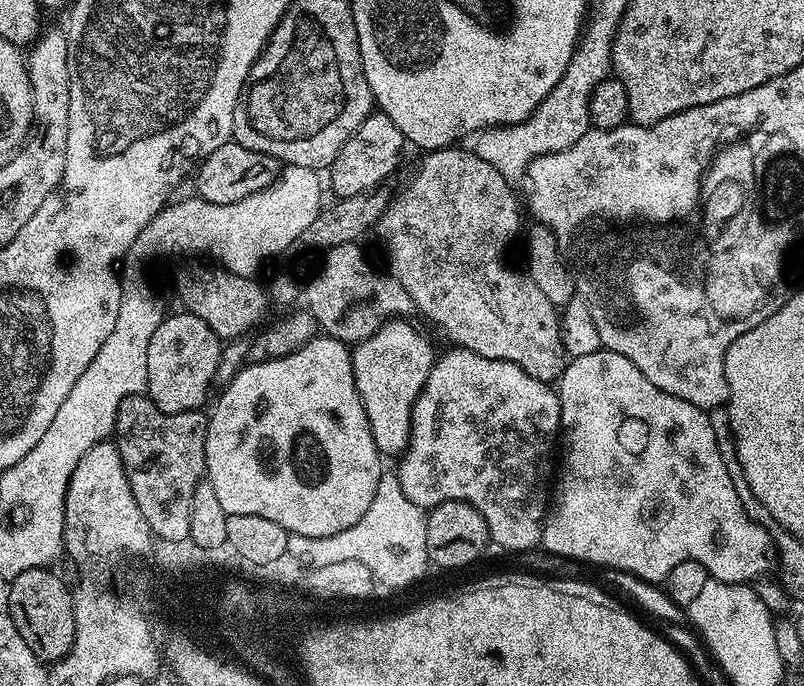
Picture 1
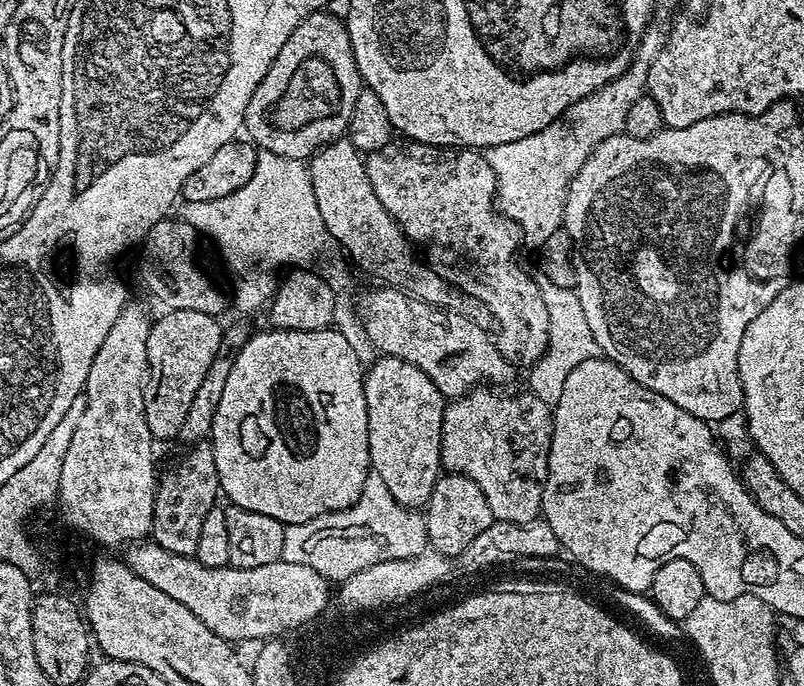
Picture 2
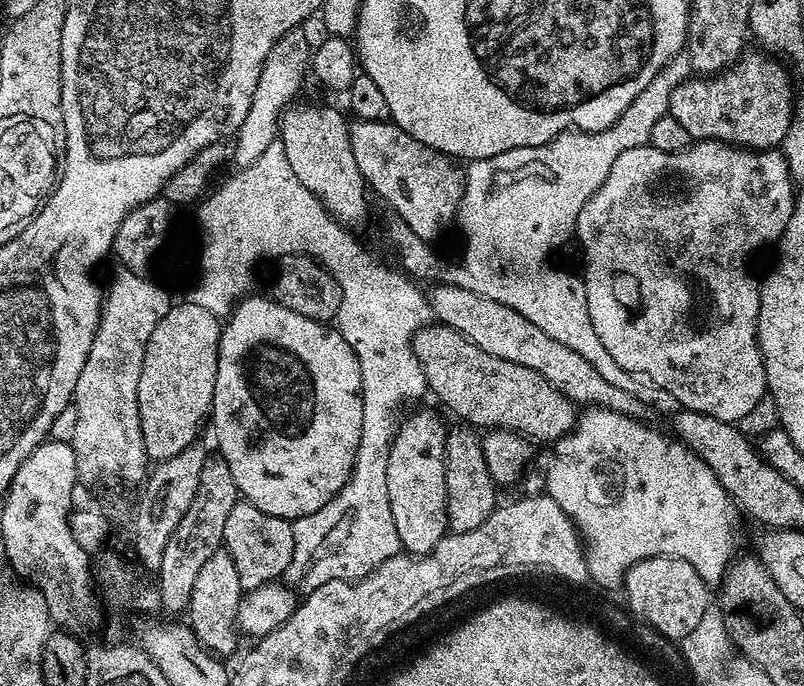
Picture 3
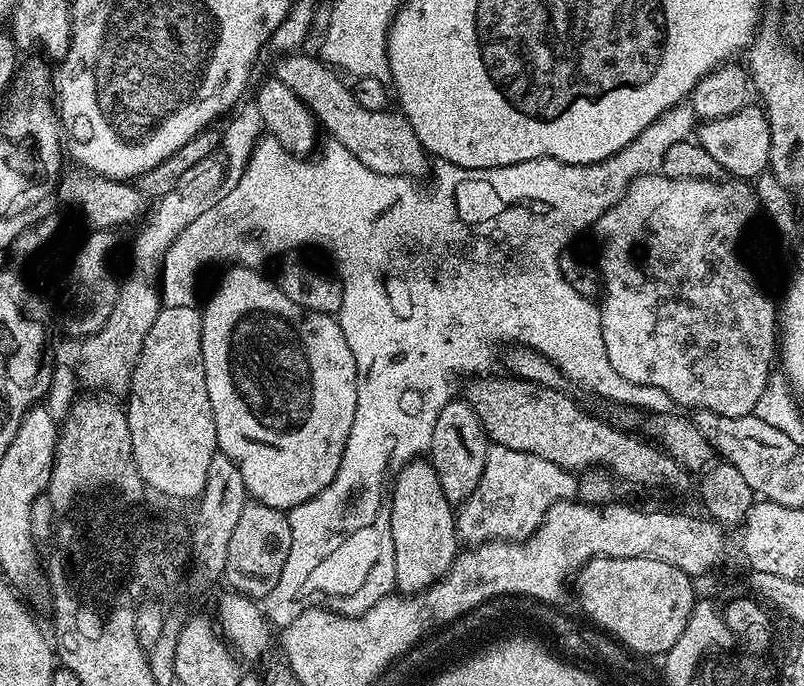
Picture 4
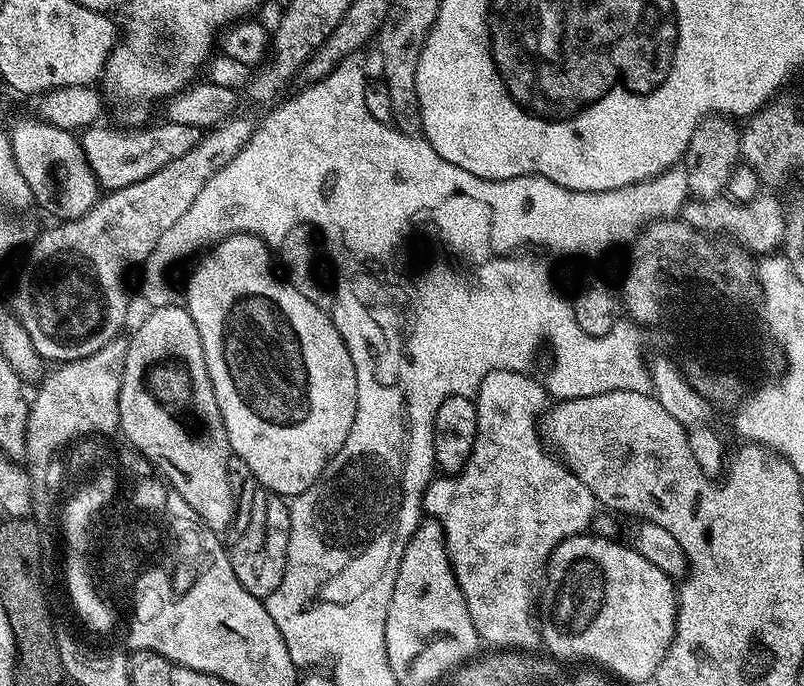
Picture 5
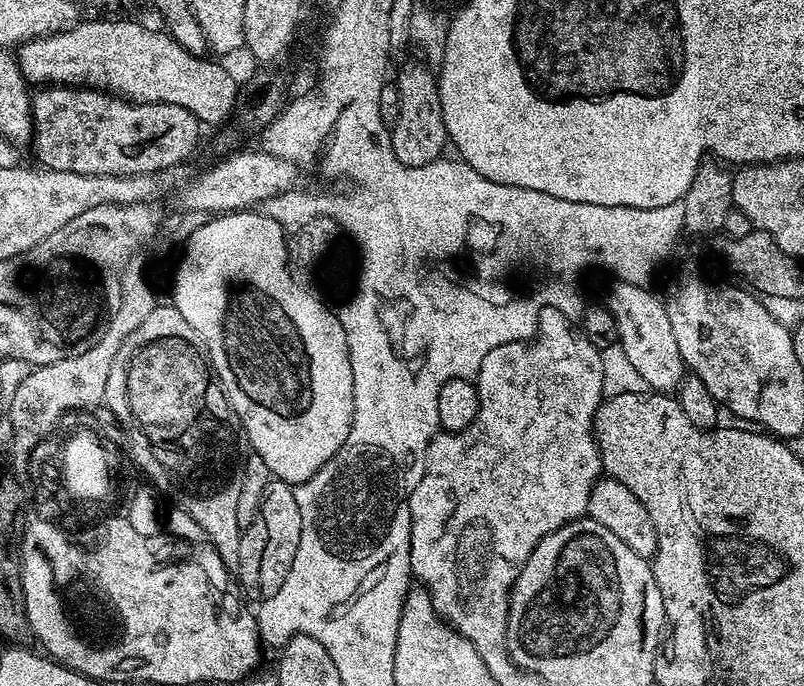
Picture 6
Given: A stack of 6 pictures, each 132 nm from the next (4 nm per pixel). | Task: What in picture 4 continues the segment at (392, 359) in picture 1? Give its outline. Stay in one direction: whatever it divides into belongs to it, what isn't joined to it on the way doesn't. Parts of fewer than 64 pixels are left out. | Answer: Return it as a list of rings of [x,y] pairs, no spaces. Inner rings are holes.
[[[427,459],[406,465],[397,476],[395,473],[388,517],[394,538],[396,588],[404,594],[419,594],[444,579],[458,555],[456,512],[442,494],[438,474]]]

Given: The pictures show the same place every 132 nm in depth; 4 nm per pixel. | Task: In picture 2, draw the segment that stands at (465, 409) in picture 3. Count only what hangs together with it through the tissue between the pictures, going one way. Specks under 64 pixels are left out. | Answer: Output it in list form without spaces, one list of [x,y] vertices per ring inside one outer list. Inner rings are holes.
[[[376,286],[373,292],[368,292],[358,304],[358,315],[360,324],[366,330],[368,340],[377,353],[394,358],[402,358],[402,362],[410,362],[410,366],[418,366],[434,386],[445,398],[455,398],[465,396],[473,388],[488,386],[508,386],[518,372],[517,365],[510,363],[496,348],[495,339],[488,336],[471,320],[468,316],[463,316],[460,312],[452,312],[448,308],[436,308],[433,304],[422,302],[413,296],[407,296],[404,292],[399,292],[397,288],[387,286]]]

